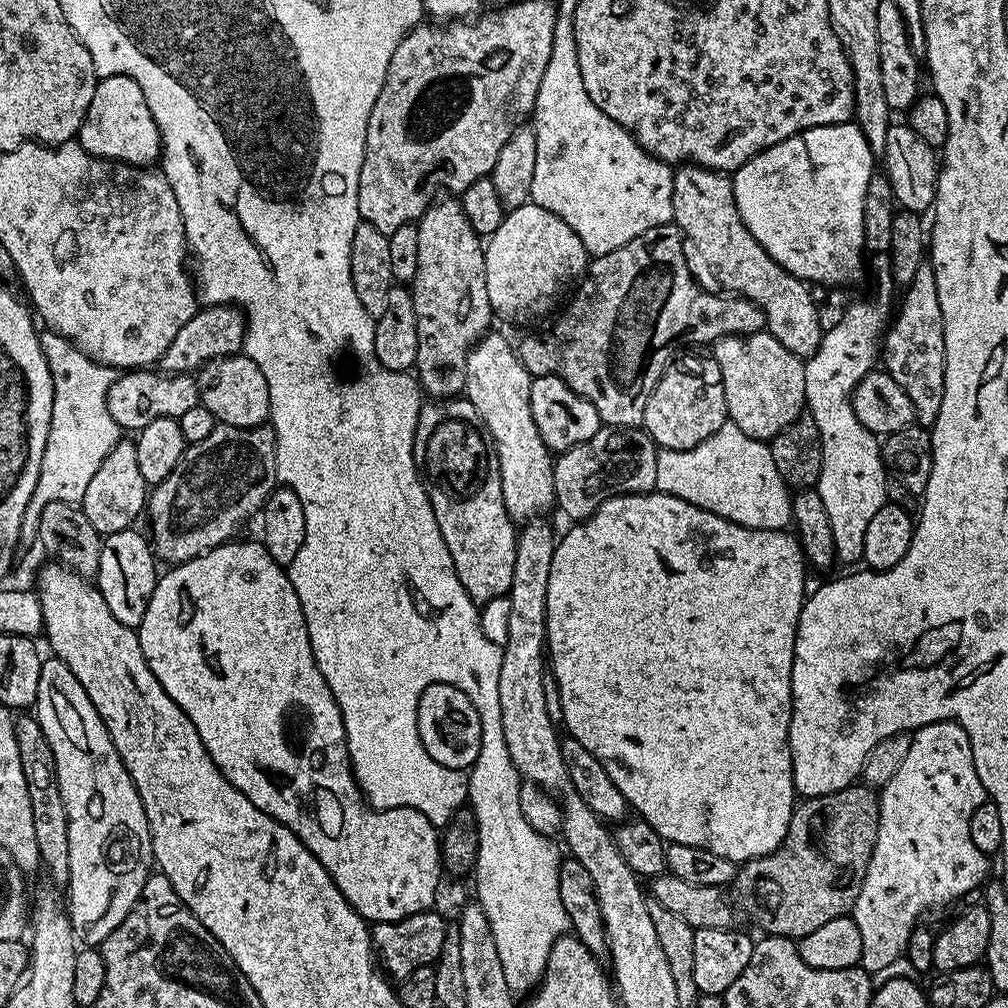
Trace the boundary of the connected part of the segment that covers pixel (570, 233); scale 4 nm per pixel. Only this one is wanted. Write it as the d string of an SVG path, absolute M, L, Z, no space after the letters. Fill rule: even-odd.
M531 202L511 209L505 215L502 226L487 237L484 244L484 261L486 262L486 294L490 298L490 306L497 317L504 320L517 320L524 324L535 316L544 316L556 304L560 296L560 287L579 281L583 277L590 257L586 246L582 246L582 238L558 214L546 210Z

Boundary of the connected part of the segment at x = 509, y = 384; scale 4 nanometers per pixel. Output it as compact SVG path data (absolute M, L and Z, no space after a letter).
M489 331L470 350L463 395L472 403L474 410L478 410L482 422L486 422L486 430L490 430L492 440L496 443L498 466L502 474L502 502L506 502L506 510L516 522L535 521L556 503L552 469L554 456L549 452L546 442L542 442L542 434L538 434L538 426L534 426L534 414L530 414L530 386L533 379L520 361L519 351L500 332Z

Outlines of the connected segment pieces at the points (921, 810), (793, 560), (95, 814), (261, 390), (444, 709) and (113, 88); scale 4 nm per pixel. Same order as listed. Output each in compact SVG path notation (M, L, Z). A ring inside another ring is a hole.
M946 719L937 724L921 723L912 732L910 751L906 753L902 766L898 766L898 774L879 789L878 795L878 838L874 842L874 854L870 858L862 890L850 913L862 933L859 967L869 974L882 970L882 966L890 966L890 962L907 953L910 934L917 928L919 920L916 919L923 912L940 908L951 900L959 901L970 890L980 888L990 876L989 853L978 850L970 839L970 818L978 806L986 803L986 793L974 766L970 738L961 724Z
M642 492L638 496L615 496L598 506L598 510L587 520L581 520L571 525L565 536L561 535L556 541L554 550L554 562L550 562L550 582L546 586L546 656L550 661L550 671L556 676L558 690L561 691L562 710L564 718L563 727L566 726L567 735L573 736L586 750L590 750L602 762L606 774L614 778L614 786L622 790L622 794L628 799L629 809L639 819L644 820L652 827L660 837L668 844L681 844L682 846L698 846L706 850L714 850L721 858L730 858L737 862L753 860L759 856L770 854L786 838L786 830L792 821L792 809L798 803L798 793L794 786L794 774L792 773L792 759L790 758L790 746L788 745L788 731L790 730L790 714L792 713L792 659L794 658L794 642L796 641L796 627L800 611L806 599L806 587L804 588L804 568L806 561L800 546L800 541L791 531L771 528L747 528L741 524L730 522L713 512L702 510L690 502L686 502L677 496L671 496L665 492Z
M45 659L40 665L34 715L42 726L42 734L46 734L46 742L50 742L50 750L54 750L58 790L62 790L62 803L66 806L70 826L70 878L66 885L66 911L72 920L72 935L81 945L98 946L139 902L142 886L150 875L154 857L148 819L142 798L138 798L138 790L94 702L90 702L86 690L82 690L82 682L74 678L70 666L58 659Z
M237 354L223 356L203 364L195 373L196 385L200 391L200 403L214 414L220 424L239 428L258 428L269 419L270 394L262 370L248 356Z
M452 684L426 686L418 702L417 724L422 746L442 767L468 770L475 765L482 746L482 722L462 690Z
M106 76L97 79L94 98L90 98L90 110L86 110L86 118L78 133L78 142L92 156L101 156L104 160L119 160L123 164L152 166L162 156L160 131L154 122L150 106L146 106L146 94L142 94L142 86L138 86L138 82L134 82L134 78L129 76Z

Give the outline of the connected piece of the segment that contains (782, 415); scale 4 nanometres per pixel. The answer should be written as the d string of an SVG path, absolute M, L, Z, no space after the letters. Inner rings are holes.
M765 330L749 336L724 336L714 345L714 359L722 370L728 420L755 440L770 442L786 426L805 415L806 370L804 360L794 355L778 338Z

